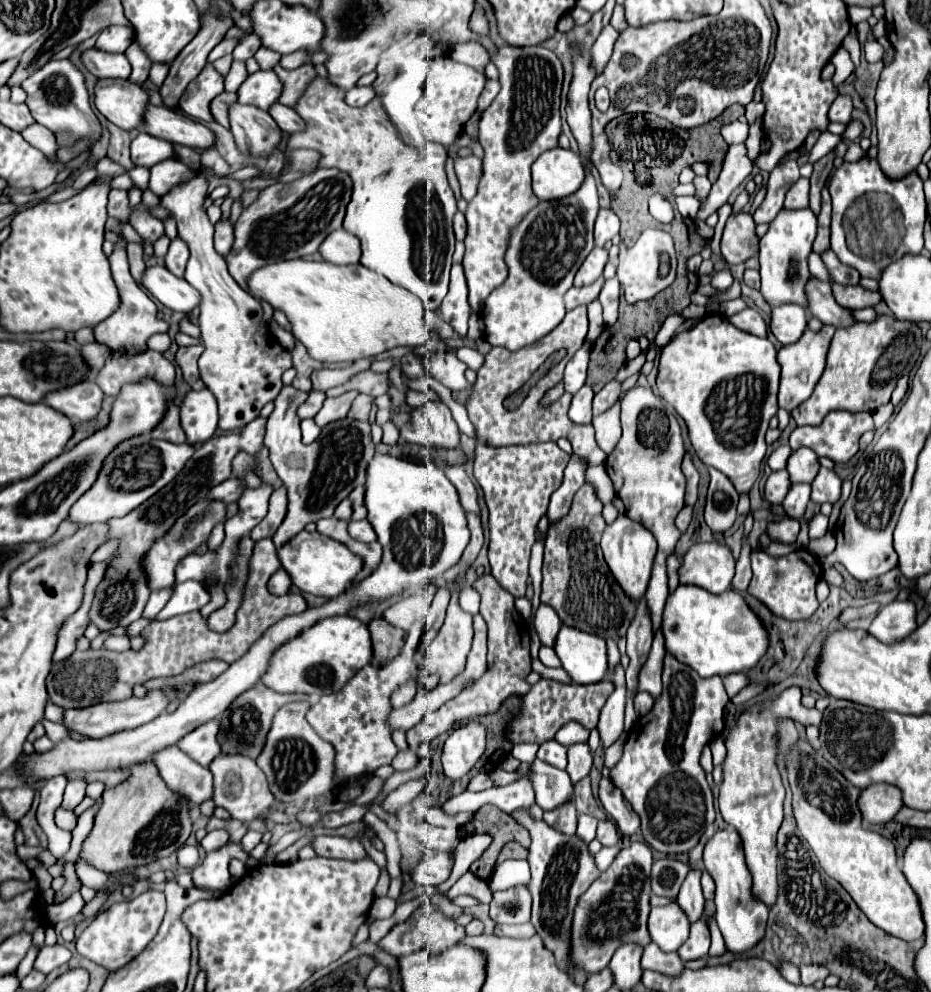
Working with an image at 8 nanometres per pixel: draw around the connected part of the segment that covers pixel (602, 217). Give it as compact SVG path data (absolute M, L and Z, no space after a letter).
M601 207L595 221L595 245L603 247L617 233L619 233L619 217L613 213L613 209Z

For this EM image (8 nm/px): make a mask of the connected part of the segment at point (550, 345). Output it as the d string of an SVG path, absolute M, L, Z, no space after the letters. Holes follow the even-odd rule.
M579 305L571 311L567 311L563 323L559 323L557 329L553 329L547 337L543 337L543 341L535 341L535 345L527 345L527 347L523 347L515 353L511 353L507 349L491 347L491 351L485 355L483 365L477 371L477 381L473 383L473 389L465 399L465 409L469 413L469 419L477 427L479 439L483 443L493 445L493 447L505 447L505 445L557 441L561 437L567 437L569 443L573 445L573 453L579 455L579 457L585 457L589 465L603 465L605 463L607 455L595 443L593 425L577 425L577 423L567 419L567 409L569 409L571 397L573 397L571 393L565 391L559 401L555 401L551 405L541 405L541 399L545 397L545 393L555 387L555 385L551 385L551 373L541 377L531 387L531 391L527 393L527 397L523 399L523 403L517 409L505 409L505 405L503 405L505 397L509 397L511 393L521 389L553 351L567 349L567 355L571 355L571 351L575 353L581 347L581 343L587 335L587 325L589 325L587 307ZM513 413L531 413L531 417L519 417L519 415L513 415ZM535 413L539 413L539 417L535 417Z

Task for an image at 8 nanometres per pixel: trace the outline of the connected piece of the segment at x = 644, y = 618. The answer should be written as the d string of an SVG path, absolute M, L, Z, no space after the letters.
M639 601L637 615L627 631L627 655L629 655L629 667L625 669L625 681L627 681L627 705L625 705L625 731L631 729L633 721L637 719L634 709L635 691L637 691L637 675L641 665L647 661L651 641L653 641L653 631L651 631L651 619L647 613L645 601Z

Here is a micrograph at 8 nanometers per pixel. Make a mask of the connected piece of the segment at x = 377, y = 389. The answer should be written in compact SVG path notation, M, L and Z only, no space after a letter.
M361 371L357 375L353 375L349 381L345 381L339 387L329 389L325 395L327 397L337 397L343 395L351 389L357 389L361 393L367 393L371 397L379 397L387 391L387 373L373 373L373 371Z

